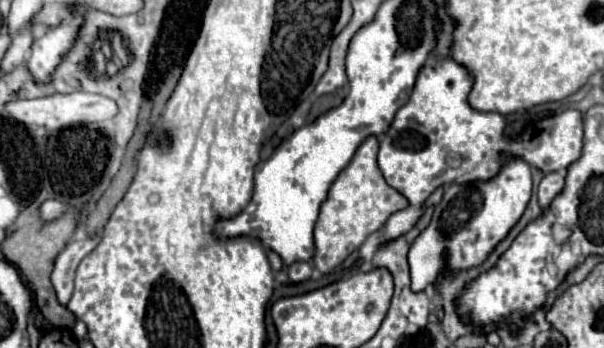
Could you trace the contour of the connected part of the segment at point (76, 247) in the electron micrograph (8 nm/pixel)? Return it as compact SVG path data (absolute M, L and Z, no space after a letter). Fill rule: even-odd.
M100 234L98 236L86 236L86 238L76 238L72 240L56 258L54 262L54 270L52 270L52 286L56 290L56 296L58 296L58 302L62 306L68 304L70 296L72 296L72 290L74 290L74 274L76 274L76 268L80 264L80 260L90 254L96 246L96 242L100 240Z

